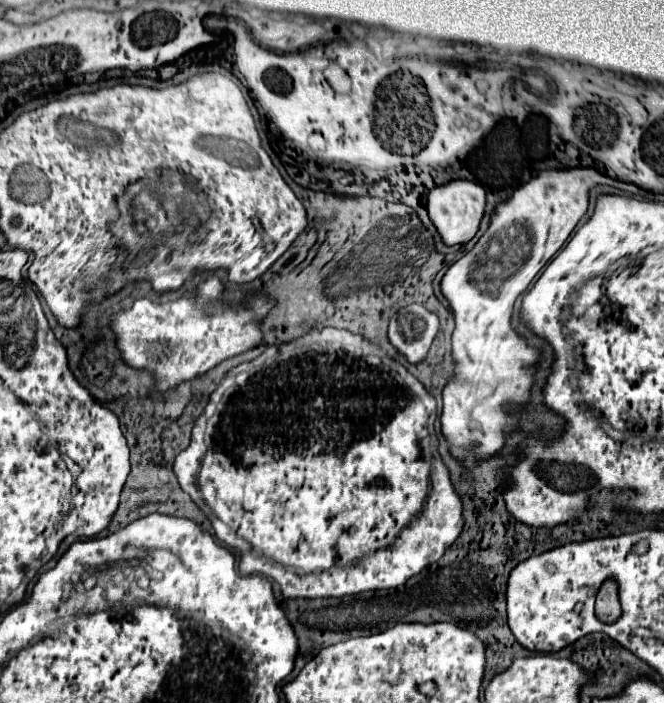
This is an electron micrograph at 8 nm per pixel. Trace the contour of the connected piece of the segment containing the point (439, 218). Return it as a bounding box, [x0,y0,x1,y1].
[428,181,486,245]

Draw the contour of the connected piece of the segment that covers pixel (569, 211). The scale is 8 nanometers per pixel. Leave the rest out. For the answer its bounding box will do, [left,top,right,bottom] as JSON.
[440,169,640,471]

